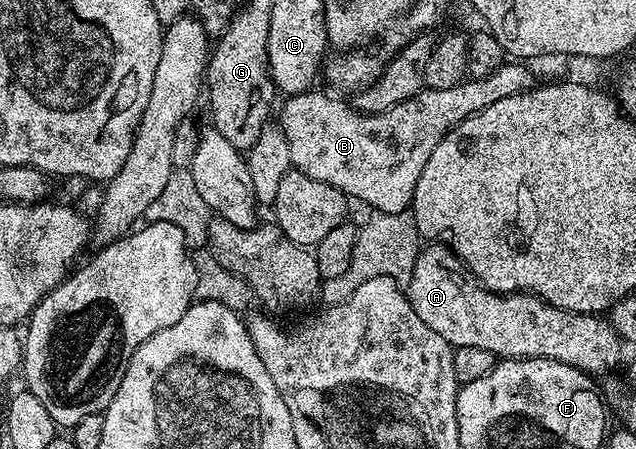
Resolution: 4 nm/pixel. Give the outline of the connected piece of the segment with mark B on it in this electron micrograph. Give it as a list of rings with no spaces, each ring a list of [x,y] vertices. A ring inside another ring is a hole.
[[[507,63],[484,79],[463,79],[456,87],[423,88],[412,99],[379,113],[361,113],[326,93],[295,93],[282,105],[280,128],[288,139],[291,166],[314,181],[336,187],[347,198],[367,201],[379,213],[405,213],[413,206],[416,182],[436,143],[466,117],[536,85],[526,63]]]

